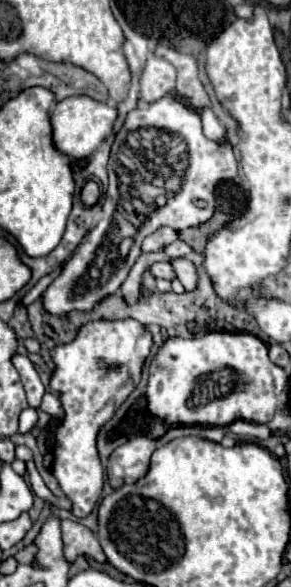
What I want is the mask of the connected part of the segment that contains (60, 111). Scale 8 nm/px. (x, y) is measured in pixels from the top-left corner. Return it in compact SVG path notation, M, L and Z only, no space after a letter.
M87 95L67 97L67 99L59 101L51 113L55 147L71 159L89 157L113 133L115 121L117 121L117 107L111 107L103 101L95 101Z

